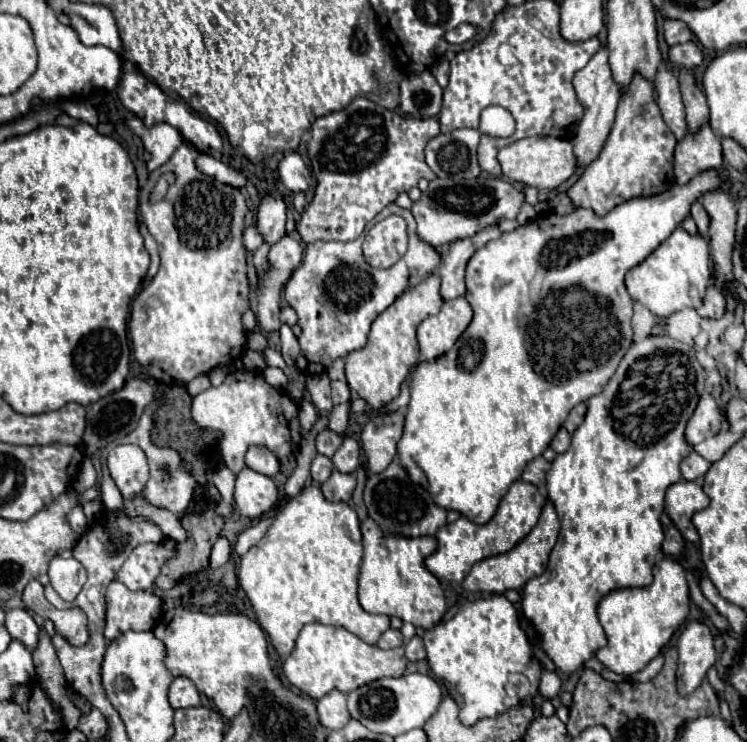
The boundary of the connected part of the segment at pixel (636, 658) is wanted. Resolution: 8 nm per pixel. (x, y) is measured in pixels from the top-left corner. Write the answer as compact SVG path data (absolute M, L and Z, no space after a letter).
M661 559L653 567L653 583L647 593L621 593L609 591L597 605L599 621L607 635L607 645L595 651L595 659L613 673L633 675L641 671L671 639L689 613L689 587L683 567L675 559Z

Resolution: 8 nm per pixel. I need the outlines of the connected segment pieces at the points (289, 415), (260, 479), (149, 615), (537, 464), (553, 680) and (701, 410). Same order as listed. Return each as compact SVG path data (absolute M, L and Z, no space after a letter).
M235 371L219 387L209 387L207 391L193 397L193 419L199 427L221 431L221 455L225 465L239 473L246 465L244 455L252 445L267 447L281 461L297 451L301 441L301 427L297 405L283 393L265 383L263 375L253 371Z
M243 469L235 483L235 503L241 515L255 519L263 517L277 503L277 485L271 477L261 475L253 469Z
M117 579L109 583L105 599L105 637L109 641L125 631L151 631L161 617L161 599L157 595L147 591L131 591Z
M537 457L531 463L527 463L527 467L525 467L523 475L521 475L521 481L541 487L545 483L545 475L547 475L549 467L551 467L551 463L545 461L545 457Z
M543 669L541 685L539 685L541 695L543 695L543 697L547 697L547 699L553 699L553 697L557 697L557 695L559 695L559 689L561 689L561 679L559 679L555 673L551 673L551 671Z
M703 393L693 417L687 423L687 431L685 431L687 441L695 445L707 437L717 435L721 429L721 423L723 423L723 415L717 401L713 399L711 393Z

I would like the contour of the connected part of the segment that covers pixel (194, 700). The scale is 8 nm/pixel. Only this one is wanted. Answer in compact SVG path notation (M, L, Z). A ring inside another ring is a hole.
M177 677L169 689L169 703L173 709L199 707L201 699L199 699L199 691L193 685L193 681L187 677Z

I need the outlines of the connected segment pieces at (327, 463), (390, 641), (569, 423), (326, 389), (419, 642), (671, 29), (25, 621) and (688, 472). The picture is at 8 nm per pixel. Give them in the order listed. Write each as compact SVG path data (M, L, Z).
M317 453L315 459L311 461L311 477L313 477L313 481L317 481L317 483L325 483L325 481L329 479L331 471L333 471L333 463L331 463L331 459L325 457L325 455L319 455L319 453Z
M387 629L381 639L377 641L377 647L381 649L393 649L393 647L401 647L403 645L403 635L399 629Z
M581 403L581 405L577 405L575 409L571 409L571 413L569 413L569 417L565 419L563 427L565 427L569 433L573 433L573 431L581 425L581 421L583 421L583 413L585 413L585 405Z
M321 373L321 375L309 375L307 377L307 391L311 395L313 405L319 411L331 411L333 403L331 403L331 379Z
M415 635L415 637L405 645L405 657L407 657L409 661L419 661L419 659L425 659L425 657L427 657L423 639L421 639L419 635Z
M667 19L665 21L665 41L669 45L677 45L677 43L687 43L693 39L693 33L691 29L683 23L683 21L677 21L677 19Z
M9 609L5 625L13 639L21 641L29 651L35 651L35 647L39 643L39 625L33 621L33 617L27 611Z
M693 451L681 461L681 475L687 481L695 481L695 479L701 479L709 467L711 467L711 463Z

